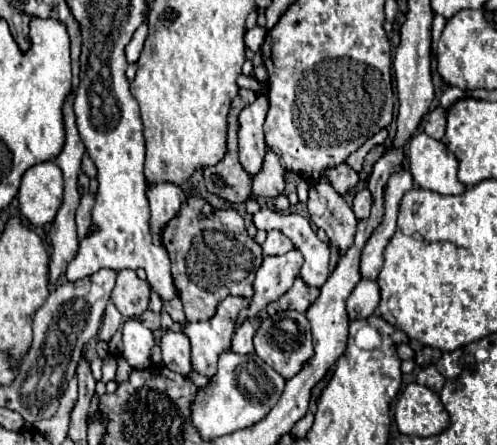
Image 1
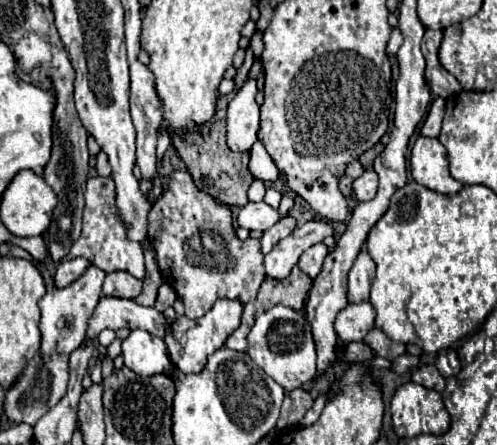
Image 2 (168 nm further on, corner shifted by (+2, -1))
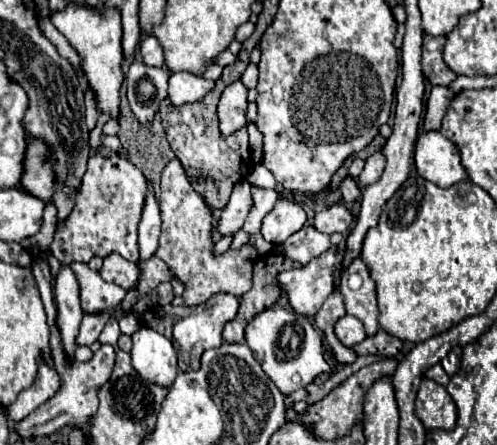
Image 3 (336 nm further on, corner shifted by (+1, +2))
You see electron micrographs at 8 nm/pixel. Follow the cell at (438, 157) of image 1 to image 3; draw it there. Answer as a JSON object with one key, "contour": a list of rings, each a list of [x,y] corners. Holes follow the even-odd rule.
{"contour":[[[439,131],[419,135],[415,145],[415,167],[423,179],[429,179],[439,187],[451,187],[453,183],[467,179],[457,145]]]}

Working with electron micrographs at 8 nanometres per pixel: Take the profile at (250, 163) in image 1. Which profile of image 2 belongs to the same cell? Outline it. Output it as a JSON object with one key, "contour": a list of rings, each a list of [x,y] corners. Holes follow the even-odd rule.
{"contour":[[[250,78],[228,104],[228,146],[232,152],[250,152],[258,142],[260,106],[254,96],[256,80]]]}

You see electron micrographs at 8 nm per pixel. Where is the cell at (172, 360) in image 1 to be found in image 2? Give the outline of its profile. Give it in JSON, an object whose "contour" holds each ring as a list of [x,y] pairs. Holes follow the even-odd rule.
{"contour":[[[100,298],[96,306],[96,314],[92,316],[92,322],[88,326],[88,332],[83,342],[94,339],[104,328],[118,330],[146,330],[156,334],[158,338],[166,338],[170,334],[170,324],[164,320],[164,316],[154,308],[144,308],[136,304],[134,300],[124,298]]]}

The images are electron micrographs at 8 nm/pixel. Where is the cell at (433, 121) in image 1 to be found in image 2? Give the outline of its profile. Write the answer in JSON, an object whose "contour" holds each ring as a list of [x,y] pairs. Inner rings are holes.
{"contour":[[[436,98],[430,106],[430,112],[428,112],[424,126],[420,128],[420,134],[430,136],[430,138],[438,138],[440,128],[442,128],[442,118],[444,118],[444,98]]]}

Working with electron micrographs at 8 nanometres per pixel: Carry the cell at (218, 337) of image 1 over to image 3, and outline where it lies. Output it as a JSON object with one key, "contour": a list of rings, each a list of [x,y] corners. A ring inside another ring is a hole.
{"contour":[[[217,293],[211,299],[207,299],[203,305],[197,307],[187,307],[187,315],[183,315],[175,325],[173,325],[173,337],[179,343],[179,353],[181,353],[181,361],[185,363],[185,367],[181,367],[183,371],[197,371],[199,367],[199,359],[203,355],[203,351],[219,347],[223,343],[221,339],[221,331],[225,327],[225,323],[229,319],[233,319],[233,315],[237,315],[237,303],[239,299],[235,295],[227,295],[227,293]]]}

